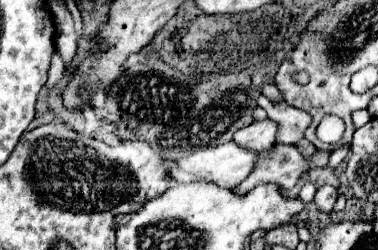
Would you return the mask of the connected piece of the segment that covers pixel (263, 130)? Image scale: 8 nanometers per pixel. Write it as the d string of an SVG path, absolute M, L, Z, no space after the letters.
M266 118L262 122L252 122L250 126L240 128L238 132L234 132L232 140L244 150L258 154L262 150L268 150L276 142L276 130L278 124Z

